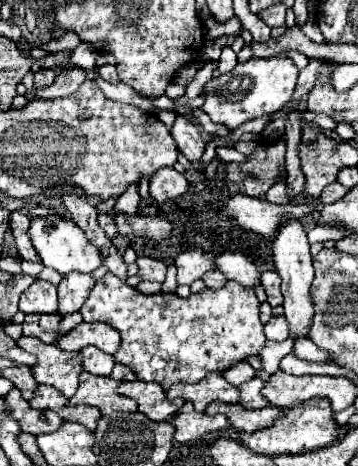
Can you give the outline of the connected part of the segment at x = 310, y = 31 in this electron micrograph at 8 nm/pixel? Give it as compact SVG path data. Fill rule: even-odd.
M308 19L308 25L298 25L298 27L302 29L302 33L304 33L310 41L314 41L314 43L322 43L322 41L324 41L324 37L322 37L316 21L310 21L310 19Z

